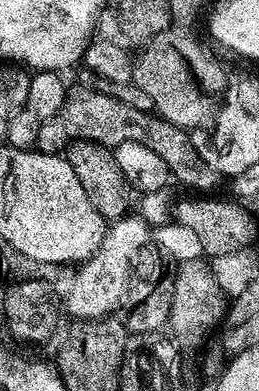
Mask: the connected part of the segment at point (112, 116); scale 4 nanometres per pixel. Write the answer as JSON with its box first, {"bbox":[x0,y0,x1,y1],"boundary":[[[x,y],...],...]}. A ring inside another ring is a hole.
{"bbox":[37,87,217,189],"boundary":[[[79,87],[64,98],[61,109],[51,121],[41,125],[37,147],[47,155],[57,155],[78,139],[88,139],[112,149],[125,141],[138,141],[161,156],[161,161],[165,161],[165,165],[171,170],[176,184],[179,182],[187,187],[207,189],[217,182],[217,176],[207,164],[204,152],[195,148],[190,137],[192,136],[186,130],[171,124],[159,114],[142,111],[117,97],[92,91],[90,87]]]}

